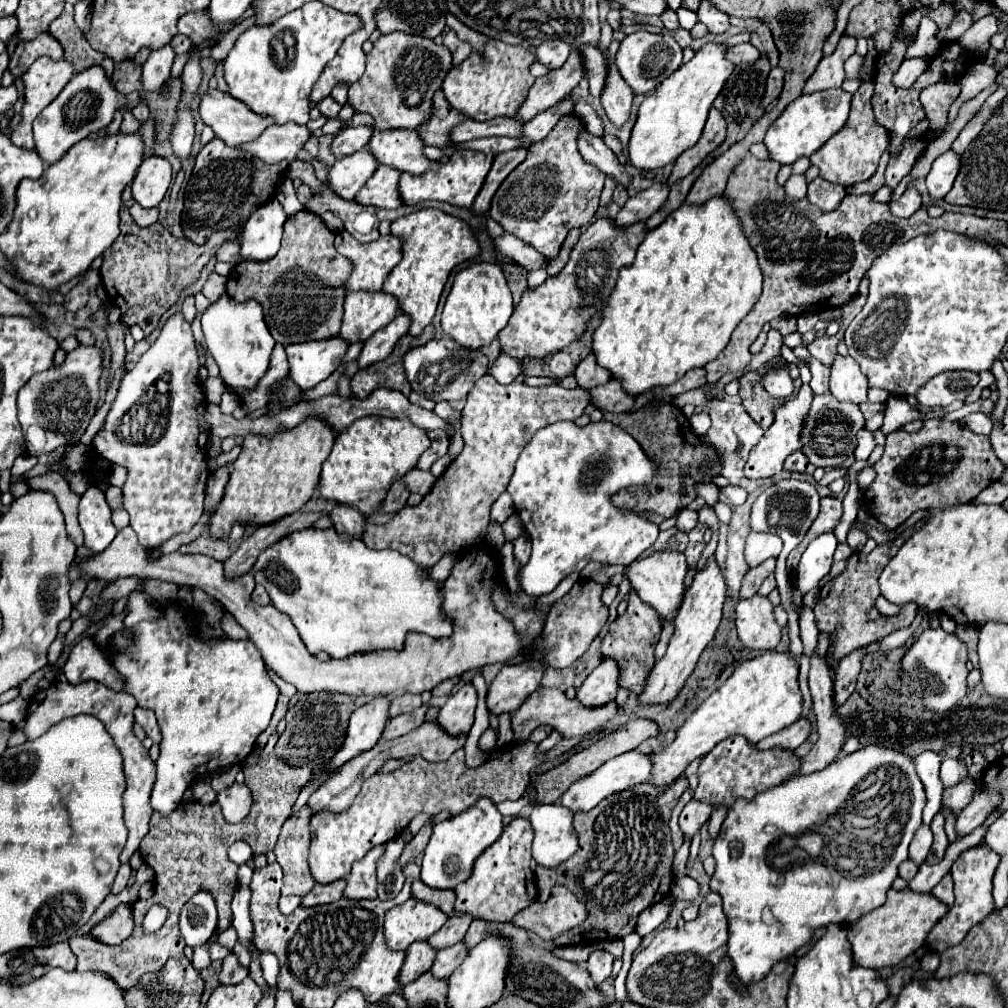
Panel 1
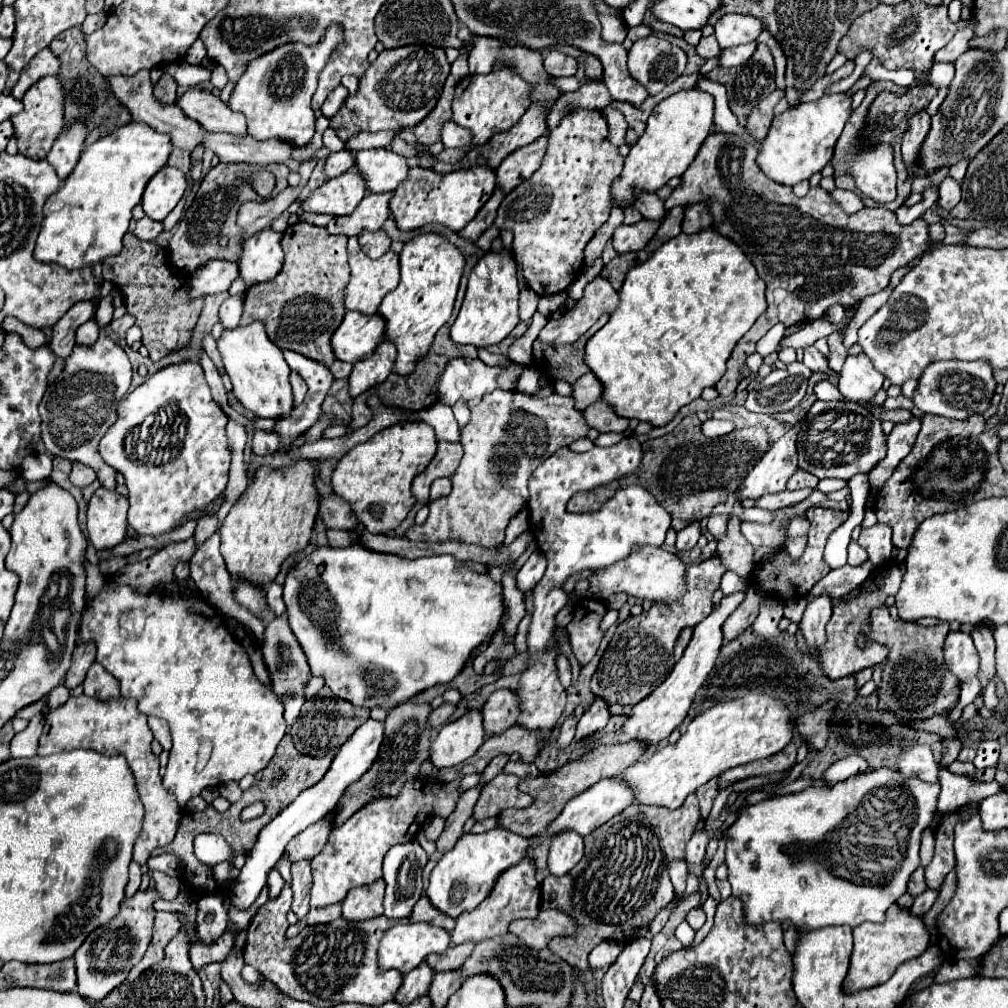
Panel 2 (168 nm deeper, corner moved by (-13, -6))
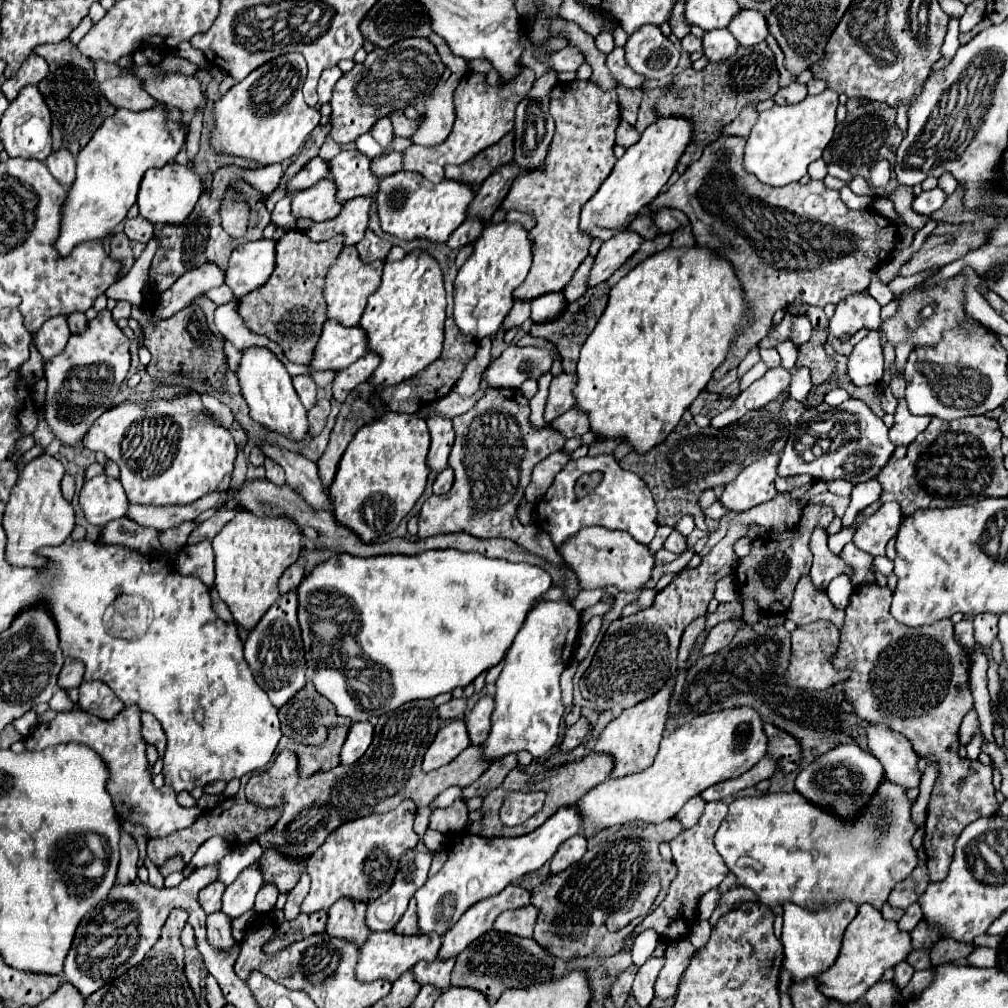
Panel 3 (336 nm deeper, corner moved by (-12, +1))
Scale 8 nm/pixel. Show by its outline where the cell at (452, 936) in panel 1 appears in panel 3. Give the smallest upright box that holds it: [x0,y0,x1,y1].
[412,958,456,988]

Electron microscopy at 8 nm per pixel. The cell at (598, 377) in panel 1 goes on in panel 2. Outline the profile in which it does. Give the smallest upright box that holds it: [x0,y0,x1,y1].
[573,373,601,411]

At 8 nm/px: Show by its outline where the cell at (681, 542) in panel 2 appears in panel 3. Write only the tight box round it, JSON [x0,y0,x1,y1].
[664,530,688,554]

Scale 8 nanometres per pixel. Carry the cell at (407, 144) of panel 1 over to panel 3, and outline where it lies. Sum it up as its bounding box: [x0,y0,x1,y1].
[330,150,382,202]

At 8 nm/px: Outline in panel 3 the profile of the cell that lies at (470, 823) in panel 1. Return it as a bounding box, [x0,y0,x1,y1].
[416,804,580,936]

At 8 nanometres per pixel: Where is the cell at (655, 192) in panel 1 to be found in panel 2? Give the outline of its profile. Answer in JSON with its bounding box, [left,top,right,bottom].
[613,219,661,253]

